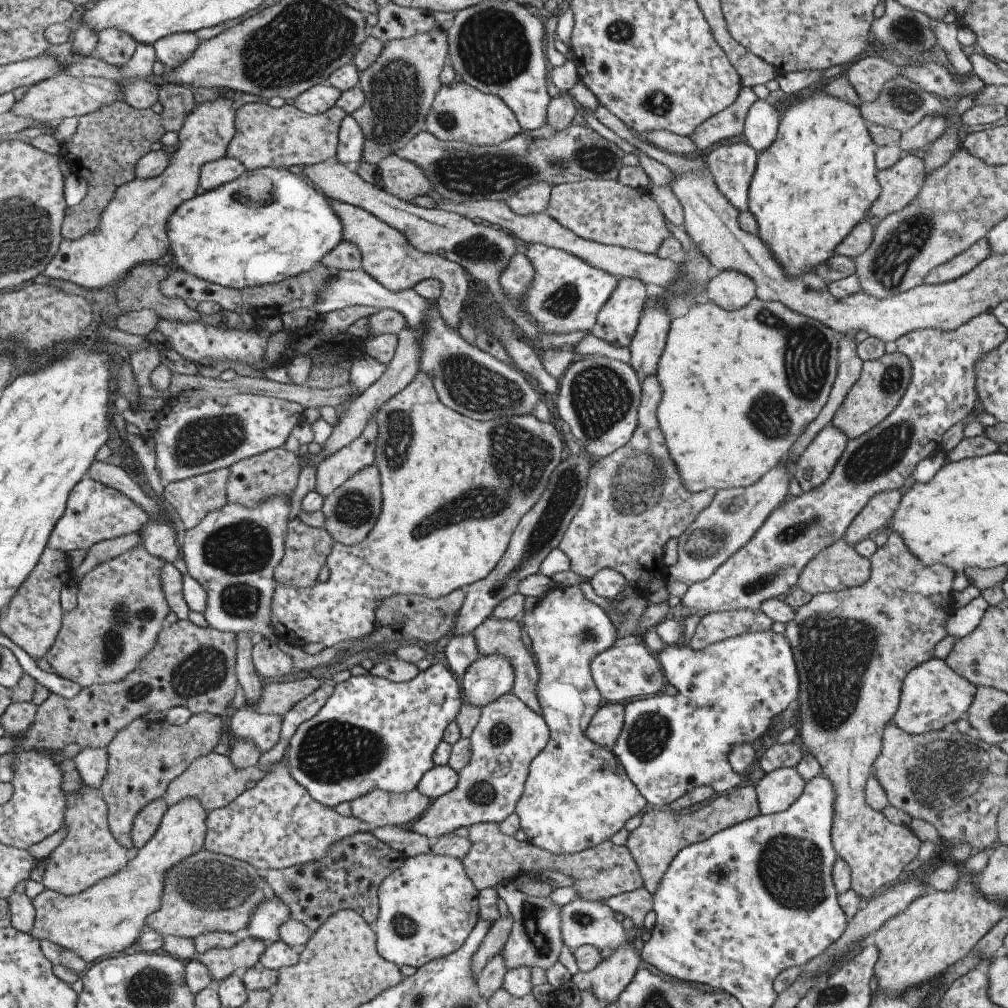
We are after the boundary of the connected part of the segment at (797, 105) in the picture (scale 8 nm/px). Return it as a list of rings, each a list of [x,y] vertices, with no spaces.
[[[818,92],[801,101],[788,104],[788,108],[784,110],[783,117],[778,122],[773,142],[767,147],[767,150],[756,155],[755,170],[748,186],[746,202],[746,208],[753,215],[758,226],[755,235],[770,248],[771,256],[774,257],[787,277],[799,277],[810,271],[814,273],[813,267],[835,255],[836,246],[849,234],[849,231],[852,230],[859,220],[865,216],[865,213],[870,210],[871,203],[880,193],[880,186],[876,179],[878,168],[874,163],[874,150],[876,148],[876,144],[871,140],[870,134],[867,132],[865,120],[859,114],[858,106],[854,107],[852,104],[845,104],[845,102]]]

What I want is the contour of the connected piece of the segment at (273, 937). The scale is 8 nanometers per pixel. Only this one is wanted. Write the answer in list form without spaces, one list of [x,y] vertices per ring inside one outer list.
[[[269,891],[268,895],[269,898],[265,898],[252,910],[243,935],[262,940],[270,945],[280,940],[278,928],[289,919],[290,912],[280,899],[271,895]]]

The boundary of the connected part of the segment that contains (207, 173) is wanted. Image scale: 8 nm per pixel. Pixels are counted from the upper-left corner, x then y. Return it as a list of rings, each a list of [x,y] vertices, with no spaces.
[[[223,156],[201,166],[198,185],[208,191],[235,180],[245,170],[246,168],[238,160]]]

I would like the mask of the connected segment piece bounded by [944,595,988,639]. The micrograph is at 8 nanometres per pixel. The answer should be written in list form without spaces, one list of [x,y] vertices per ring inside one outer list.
[[[977,595],[965,606],[955,608],[955,612],[944,622],[946,635],[955,636],[958,639],[975,630],[987,607],[986,600],[981,595]]]

